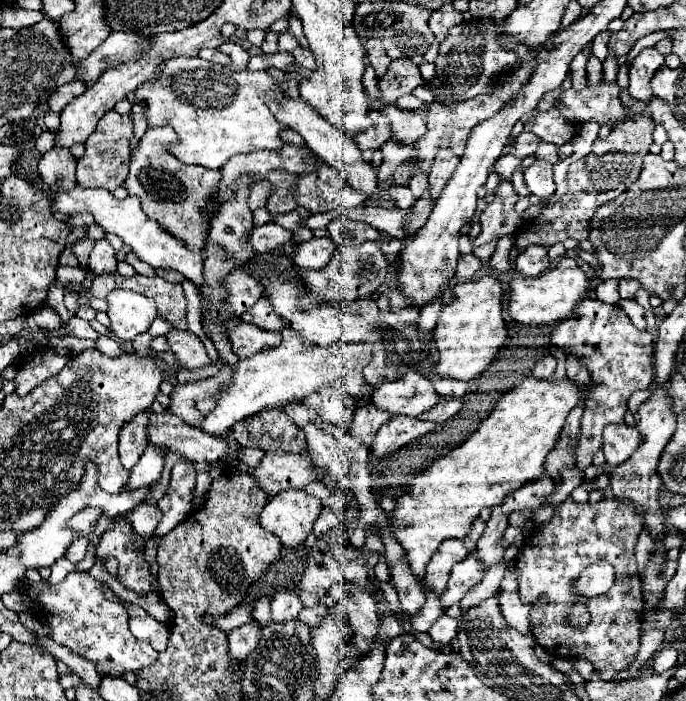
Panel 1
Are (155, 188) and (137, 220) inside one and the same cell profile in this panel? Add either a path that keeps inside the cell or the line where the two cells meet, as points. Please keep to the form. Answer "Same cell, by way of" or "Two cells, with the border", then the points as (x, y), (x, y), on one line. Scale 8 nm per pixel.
Two cells, with the border (129, 196), (138, 197), (141, 200), (143, 211), (151, 219), (157, 221), (169, 235), (173, 235), (174, 238), (179, 239), (186, 246)

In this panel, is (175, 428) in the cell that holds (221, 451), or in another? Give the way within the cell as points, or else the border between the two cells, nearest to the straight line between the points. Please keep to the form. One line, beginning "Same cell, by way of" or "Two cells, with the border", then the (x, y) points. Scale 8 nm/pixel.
Same cell, by way of (198, 437)

